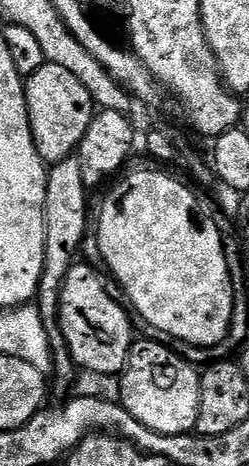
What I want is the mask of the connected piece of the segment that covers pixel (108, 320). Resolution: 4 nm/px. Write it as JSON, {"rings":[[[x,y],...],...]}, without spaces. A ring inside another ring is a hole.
{"rings":[[[77,262],[71,267],[59,303],[59,325],[71,357],[82,371],[112,377],[122,373],[133,343],[133,320],[124,308],[107,293],[102,278],[89,265]]]}

